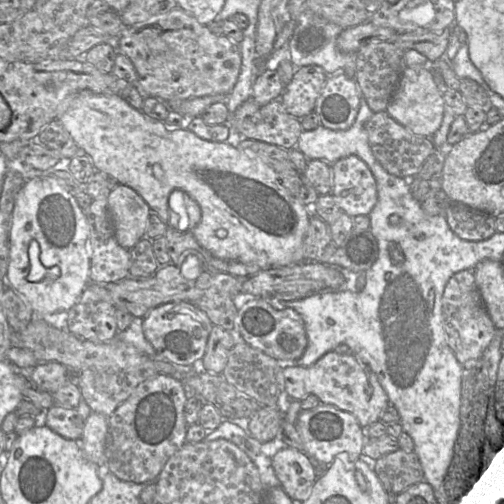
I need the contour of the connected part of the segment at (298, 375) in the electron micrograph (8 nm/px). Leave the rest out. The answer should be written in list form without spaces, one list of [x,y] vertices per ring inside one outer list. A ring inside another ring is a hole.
[[[330,351],[314,365],[303,367],[295,363],[283,363],[285,392],[294,400],[301,401],[308,395],[315,395],[321,403],[352,414],[362,428],[380,421],[381,414],[390,405],[387,394],[376,375],[365,370],[355,356]]]

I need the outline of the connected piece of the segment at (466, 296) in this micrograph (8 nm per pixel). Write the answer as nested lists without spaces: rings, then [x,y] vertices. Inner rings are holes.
[[[462,270],[449,279],[442,296],[442,313],[446,340],[458,362],[464,367],[470,360],[480,360],[496,328],[476,285],[473,270]]]

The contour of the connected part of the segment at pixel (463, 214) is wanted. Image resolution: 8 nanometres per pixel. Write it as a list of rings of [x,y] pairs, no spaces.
[[[457,202],[449,204],[445,218],[450,229],[463,240],[482,241],[496,233],[495,217]]]

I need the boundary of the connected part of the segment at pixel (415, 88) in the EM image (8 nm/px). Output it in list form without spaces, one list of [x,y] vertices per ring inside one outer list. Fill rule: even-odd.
[[[406,67],[385,111],[413,134],[431,138],[441,126],[444,107],[443,95],[430,70],[427,67]]]

